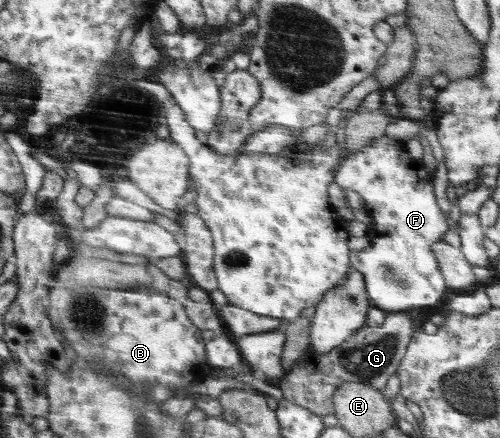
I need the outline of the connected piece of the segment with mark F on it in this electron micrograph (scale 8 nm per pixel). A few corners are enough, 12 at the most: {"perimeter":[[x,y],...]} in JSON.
{"perimeter":[[386,135],[337,166],[372,217],[350,253],[372,305],[430,307],[448,283],[434,175]]}

